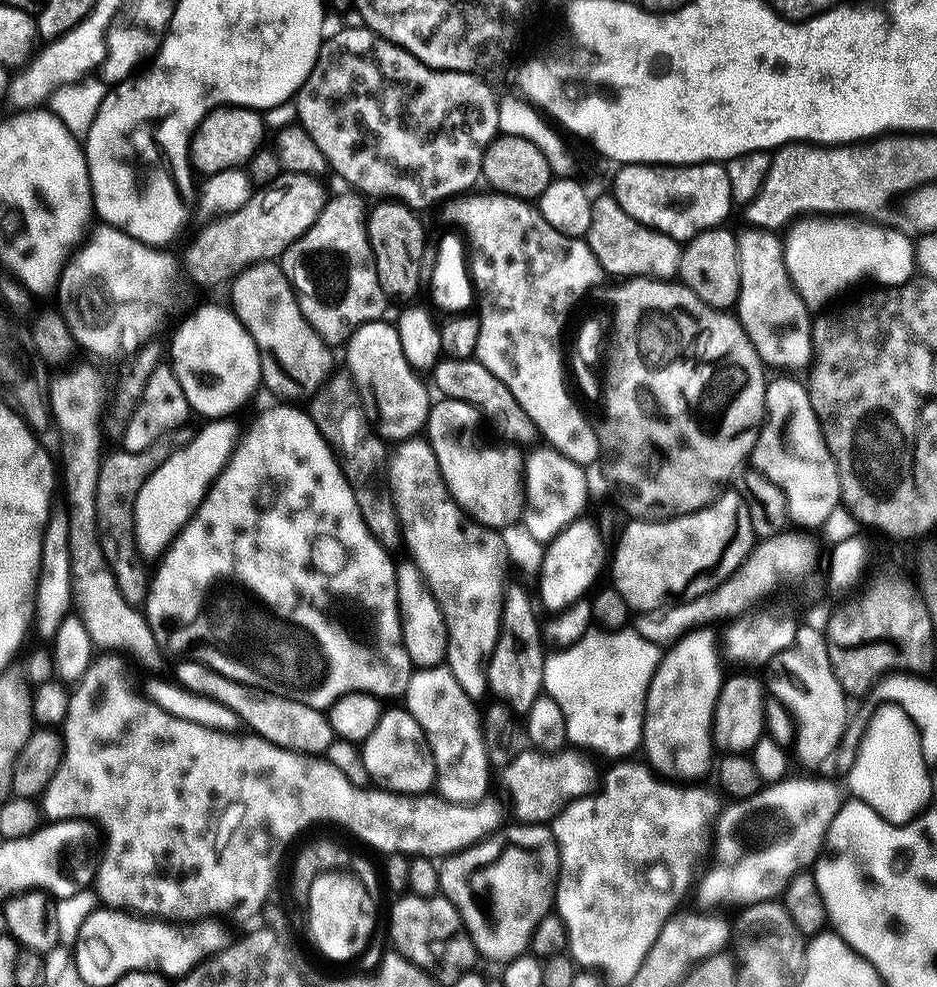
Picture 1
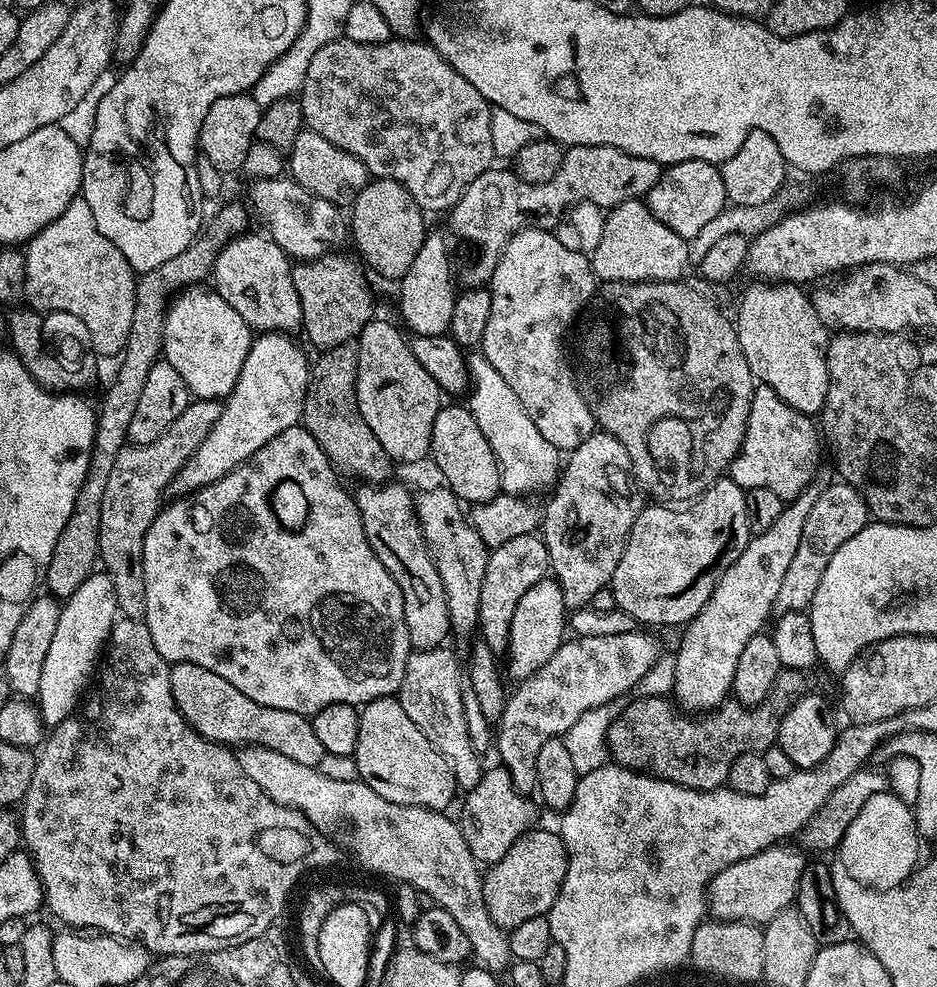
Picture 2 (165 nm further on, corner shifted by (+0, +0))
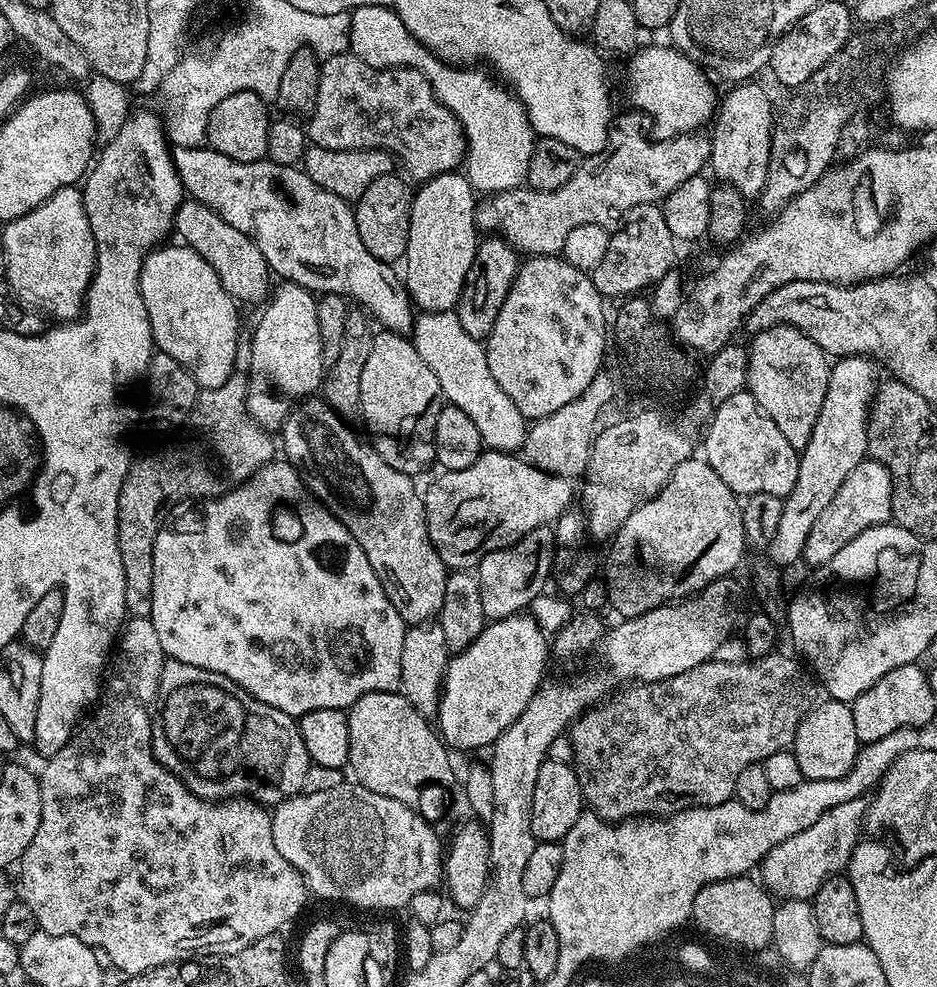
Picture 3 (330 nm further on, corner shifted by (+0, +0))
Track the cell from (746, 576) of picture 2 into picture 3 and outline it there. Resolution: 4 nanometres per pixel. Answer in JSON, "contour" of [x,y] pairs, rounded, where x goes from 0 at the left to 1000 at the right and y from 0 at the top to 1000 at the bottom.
{"contour":[[[902,361],[893,364],[887,370],[887,374],[882,403],[877,406],[876,417],[873,418],[873,428],[867,431],[864,448],[860,448],[860,452],[854,458],[852,488],[847,488],[847,496],[843,496],[843,501],[837,504],[835,529],[830,532],[824,550],[818,556],[819,566],[827,572],[839,573],[857,564],[860,545],[864,545],[864,533],[869,533],[869,528],[877,522],[877,517],[882,517],[890,501],[894,501],[894,492],[903,488],[903,480],[907,480],[907,476],[911,476],[911,472],[916,472],[916,468],[920,468],[926,462],[926,414],[930,413],[931,404],[935,401],[940,374],[936,366],[925,361]]]}

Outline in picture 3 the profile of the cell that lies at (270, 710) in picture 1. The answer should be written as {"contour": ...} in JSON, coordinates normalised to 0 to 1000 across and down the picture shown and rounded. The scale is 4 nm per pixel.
{"contour":[[[182,667],[176,668],[175,678],[171,684],[171,694],[166,700],[164,724],[162,725],[162,763],[168,772],[178,782],[184,782],[185,785],[189,786],[208,806],[229,812],[264,809],[272,811],[274,815],[281,817],[293,817],[300,815],[302,811],[308,811],[311,806],[321,805],[324,802],[322,791],[327,789],[327,780],[331,773],[327,764],[327,754],[322,752],[320,735],[313,726],[306,725],[305,722],[292,715],[284,715],[284,711],[275,711],[275,707],[263,703],[263,699],[258,699],[253,693],[245,691],[245,687],[241,687],[237,683],[228,683],[224,679],[216,679],[211,675],[203,675],[199,671],[190,671]]]}

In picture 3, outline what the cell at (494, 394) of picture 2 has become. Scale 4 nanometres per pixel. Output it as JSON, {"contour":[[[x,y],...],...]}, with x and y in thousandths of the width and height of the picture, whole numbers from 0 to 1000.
{"contour":[[[486,315],[448,316],[440,329],[438,343],[446,359],[450,359],[450,367],[455,367],[459,375],[463,375],[463,383],[467,383],[471,402],[489,415],[495,416],[502,424],[502,428],[510,432],[512,448],[518,455],[527,458],[549,458],[559,451],[559,445],[564,443],[565,427],[553,415],[553,411],[544,407],[543,401],[536,396],[536,391],[527,387],[527,379],[523,379],[523,371],[519,367],[517,349],[502,342],[502,338],[493,334],[493,326],[489,326]]]}

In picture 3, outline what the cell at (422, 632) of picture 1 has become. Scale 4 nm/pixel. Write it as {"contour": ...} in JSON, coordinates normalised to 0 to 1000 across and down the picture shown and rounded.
{"contour":[[[321,404],[303,426],[301,441],[303,441],[304,459],[302,458],[302,461],[305,463],[307,469],[311,470],[313,474],[317,475],[320,481],[323,482],[324,489],[329,492],[329,497],[332,498],[346,514],[351,515],[352,518],[359,522],[361,529],[365,529],[365,533],[369,533],[369,537],[374,537],[374,541],[378,541],[378,549],[382,549],[382,553],[386,553],[386,561],[391,561],[391,565],[395,565],[395,573],[403,582],[406,593],[412,598],[412,602],[416,606],[420,618],[425,618],[425,622],[431,628],[432,633],[439,634],[441,632],[451,632],[460,629],[470,622],[470,615],[472,614],[475,605],[475,595],[480,578],[472,569],[472,565],[469,561],[465,560],[465,554],[459,549],[451,502],[446,497],[446,494],[444,498],[445,487],[441,485],[441,483],[435,482],[432,478],[420,476],[420,472],[416,472],[411,468],[392,445],[383,446],[383,444],[380,443],[379,436],[371,430],[375,429],[372,429],[368,422],[362,421],[346,404]]]}

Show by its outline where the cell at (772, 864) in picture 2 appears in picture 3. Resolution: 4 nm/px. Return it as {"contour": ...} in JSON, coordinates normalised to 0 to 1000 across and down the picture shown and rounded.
{"contour":[[[925,810],[899,813],[899,817],[882,821],[864,841],[856,841],[856,845],[847,845],[847,849],[830,853],[826,861],[815,866],[809,879],[815,899],[832,910],[866,913],[873,906],[877,894],[882,894],[885,888],[900,884],[908,876],[914,856],[920,851],[918,842],[921,844],[924,839],[925,825]]]}

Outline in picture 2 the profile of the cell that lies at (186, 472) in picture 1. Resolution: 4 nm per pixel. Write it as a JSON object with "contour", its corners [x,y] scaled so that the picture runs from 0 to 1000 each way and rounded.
{"contour":[[[280,336],[270,343],[263,367],[258,367],[258,379],[254,379],[250,395],[238,406],[228,436],[201,471],[184,485],[185,499],[204,501],[236,486],[243,478],[266,469],[288,444],[297,444],[301,436],[321,429],[331,384],[331,361],[329,365],[328,359],[312,343],[302,336]]]}

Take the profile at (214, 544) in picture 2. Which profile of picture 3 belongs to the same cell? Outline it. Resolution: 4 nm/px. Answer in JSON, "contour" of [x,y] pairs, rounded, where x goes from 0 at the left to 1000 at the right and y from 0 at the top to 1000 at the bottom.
{"contour":[[[291,465],[289,470],[280,472],[266,486],[244,498],[197,515],[201,516],[193,523],[186,524],[180,531],[178,528],[164,545],[164,610],[160,627],[164,630],[164,638],[169,638],[169,650],[173,650],[176,666],[237,683],[263,699],[263,703],[275,707],[275,711],[284,711],[284,715],[292,715],[313,727],[324,725],[331,719],[370,719],[391,703],[426,698],[429,646],[433,639],[431,628],[425,618],[420,618],[412,598],[406,593],[403,582],[395,573],[395,565],[391,565],[386,553],[378,549],[378,541],[374,541],[359,522],[329,497],[323,482],[306,465]]]}

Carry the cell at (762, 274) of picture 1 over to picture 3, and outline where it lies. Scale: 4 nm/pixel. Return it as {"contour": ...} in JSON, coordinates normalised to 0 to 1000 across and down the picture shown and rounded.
{"contour":[[[827,328],[822,334],[813,334],[801,341],[798,353],[798,384],[796,395],[809,407],[809,411],[839,440],[843,452],[856,456],[864,448],[867,431],[873,428],[873,418],[877,415],[877,406],[882,403],[884,384],[888,378],[884,358],[873,351],[856,334],[842,328]]]}

